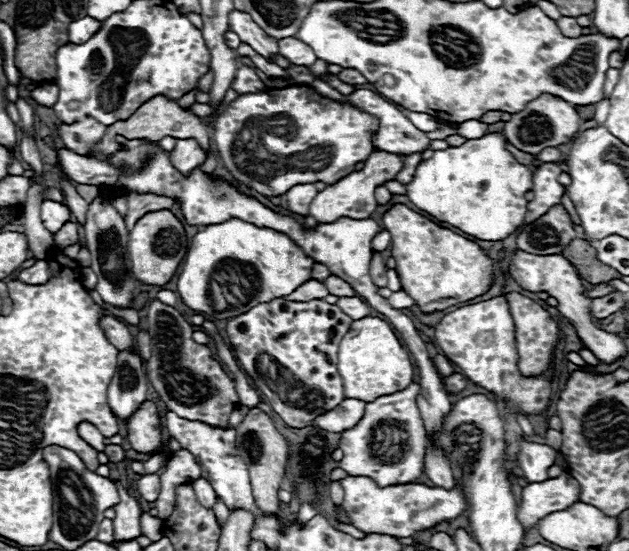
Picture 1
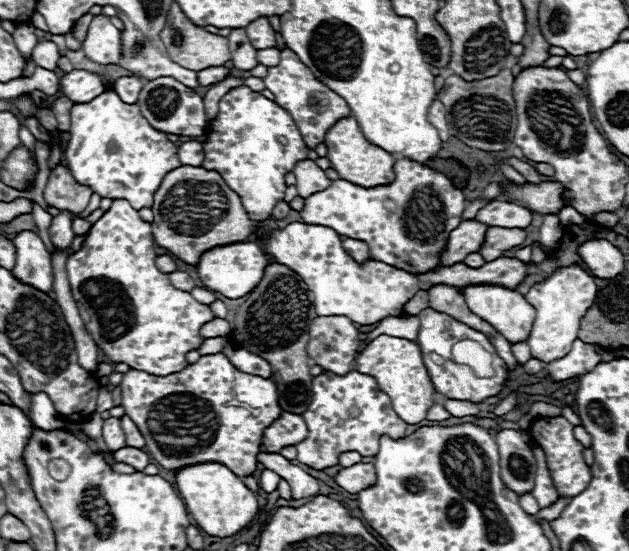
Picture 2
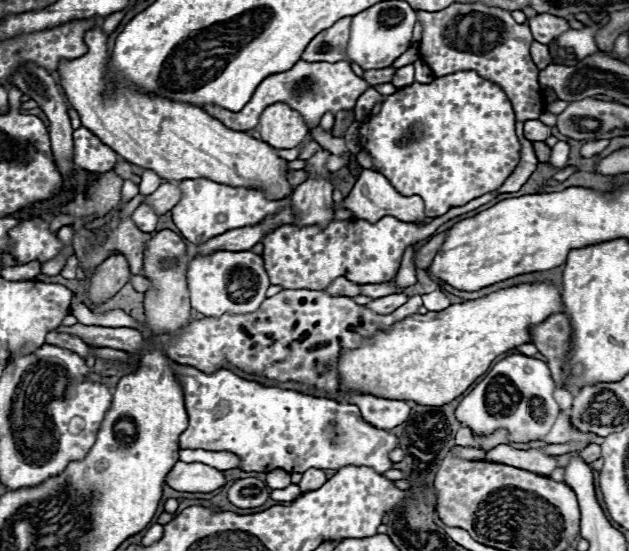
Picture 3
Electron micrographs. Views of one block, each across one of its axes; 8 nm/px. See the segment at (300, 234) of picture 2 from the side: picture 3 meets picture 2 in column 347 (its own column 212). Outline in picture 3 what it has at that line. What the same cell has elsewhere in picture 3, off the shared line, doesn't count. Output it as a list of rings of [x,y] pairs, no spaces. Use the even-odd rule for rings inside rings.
[[[216,250],[206,256],[194,256],[188,268],[188,288],[192,308],[204,316],[218,318],[222,314],[248,314],[254,312],[266,298],[266,288],[270,286],[268,274],[264,270],[262,256],[242,250]]]

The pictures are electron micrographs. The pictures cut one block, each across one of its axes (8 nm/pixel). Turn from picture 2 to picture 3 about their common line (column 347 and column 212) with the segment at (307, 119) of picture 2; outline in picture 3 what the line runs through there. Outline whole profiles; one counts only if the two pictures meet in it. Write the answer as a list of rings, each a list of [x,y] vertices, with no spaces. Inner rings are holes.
[[[298,60],[290,70],[286,72],[278,72],[272,74],[268,78],[264,78],[260,82],[260,86],[256,88],[256,92],[252,94],[250,102],[240,110],[240,112],[228,112],[226,108],[220,108],[216,104],[206,104],[204,110],[208,114],[212,114],[214,118],[218,118],[224,126],[238,130],[238,132],[246,132],[250,128],[254,128],[260,120],[260,112],[274,102],[286,102],[288,106],[292,106],[294,110],[298,110],[306,124],[312,128],[320,122],[320,118],[324,116],[324,112],[340,112],[340,110],[350,110],[354,108],[358,96],[368,88],[368,84],[364,84],[362,78],[358,78],[348,62],[336,62],[336,64],[328,64],[328,62],[306,62],[306,60]]]

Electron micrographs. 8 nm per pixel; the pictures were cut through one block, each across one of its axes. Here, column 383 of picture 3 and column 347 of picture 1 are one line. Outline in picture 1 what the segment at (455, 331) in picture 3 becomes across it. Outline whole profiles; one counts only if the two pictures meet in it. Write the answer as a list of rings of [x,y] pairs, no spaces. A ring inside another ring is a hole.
[[[376,316],[354,320],[338,350],[338,372],[344,380],[344,396],[362,402],[386,396],[386,392],[398,392],[414,382],[414,366],[408,350],[402,346],[392,326]]]

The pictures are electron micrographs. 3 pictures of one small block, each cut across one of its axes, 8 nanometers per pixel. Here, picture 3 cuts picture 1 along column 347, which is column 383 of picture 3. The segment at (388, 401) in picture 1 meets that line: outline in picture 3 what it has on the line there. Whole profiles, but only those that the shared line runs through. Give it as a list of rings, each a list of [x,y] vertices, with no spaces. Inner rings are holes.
[[[174,364],[174,372],[180,376],[184,386],[186,410],[190,416],[190,426],[180,434],[180,448],[208,448],[210,452],[232,452],[240,456],[240,468],[244,472],[272,472],[282,468],[286,472],[304,474],[310,468],[318,470],[340,470],[342,466],[370,466],[376,472],[386,472],[392,468],[388,452],[398,446],[396,436],[386,430],[378,430],[364,422],[360,410],[354,404],[342,404],[330,398],[314,398],[294,390],[268,388],[258,382],[238,378],[230,370],[218,370],[214,374],[204,374],[192,366]]]

